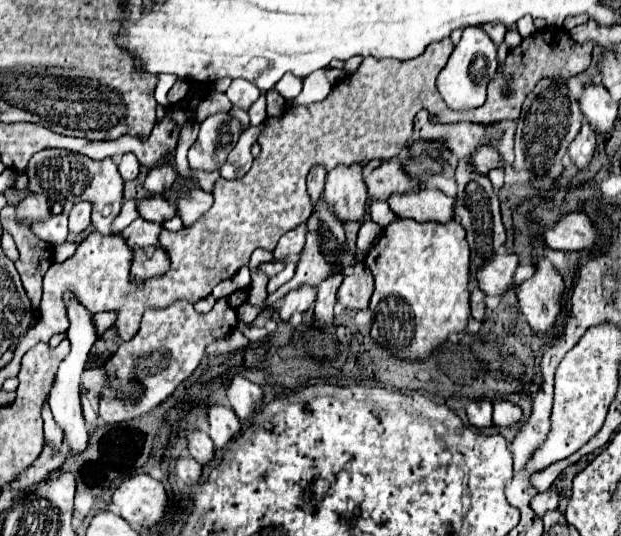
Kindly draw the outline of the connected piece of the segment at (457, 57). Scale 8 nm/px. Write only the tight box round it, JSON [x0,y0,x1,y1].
[437,26,497,110]

